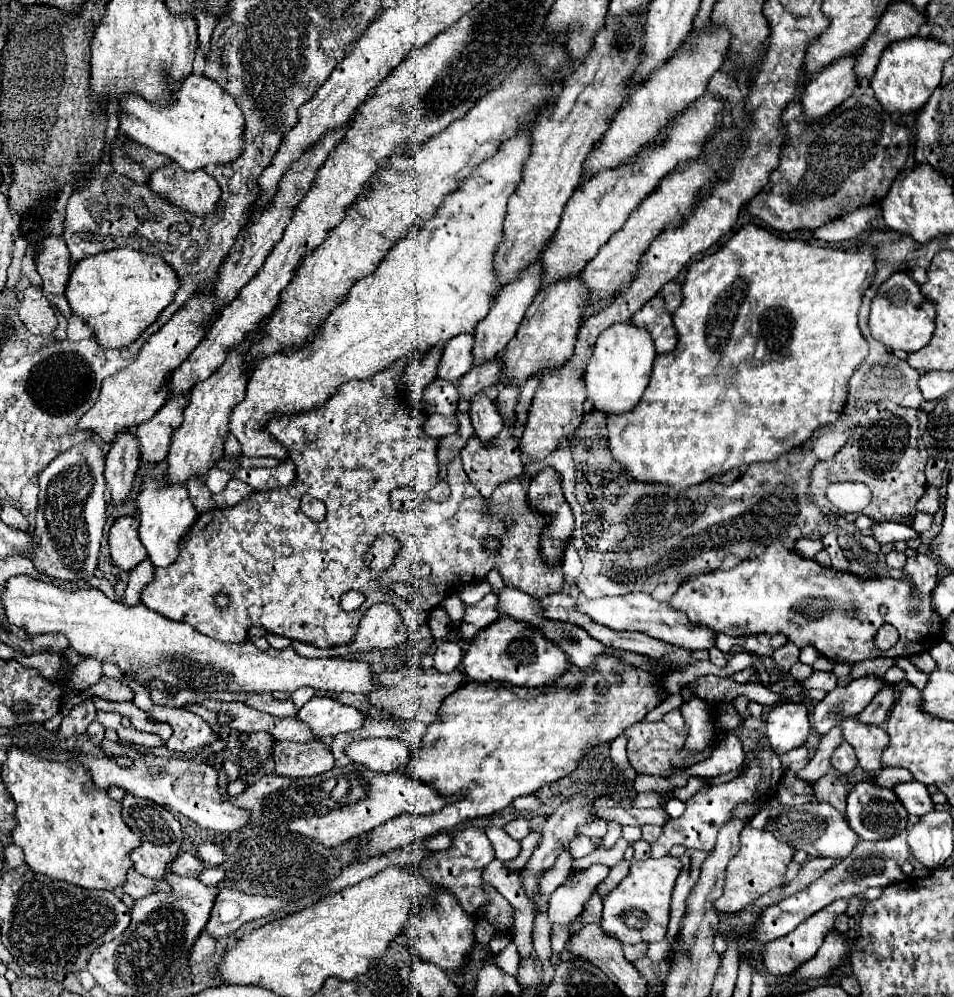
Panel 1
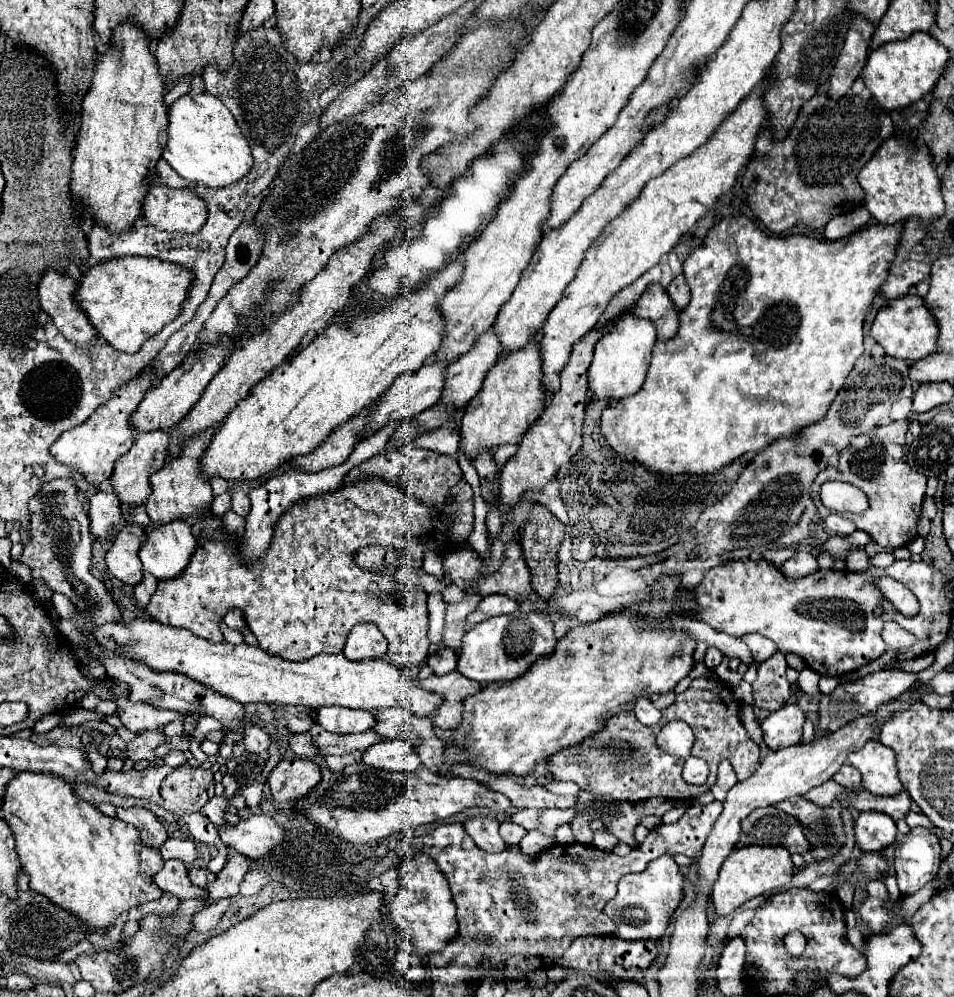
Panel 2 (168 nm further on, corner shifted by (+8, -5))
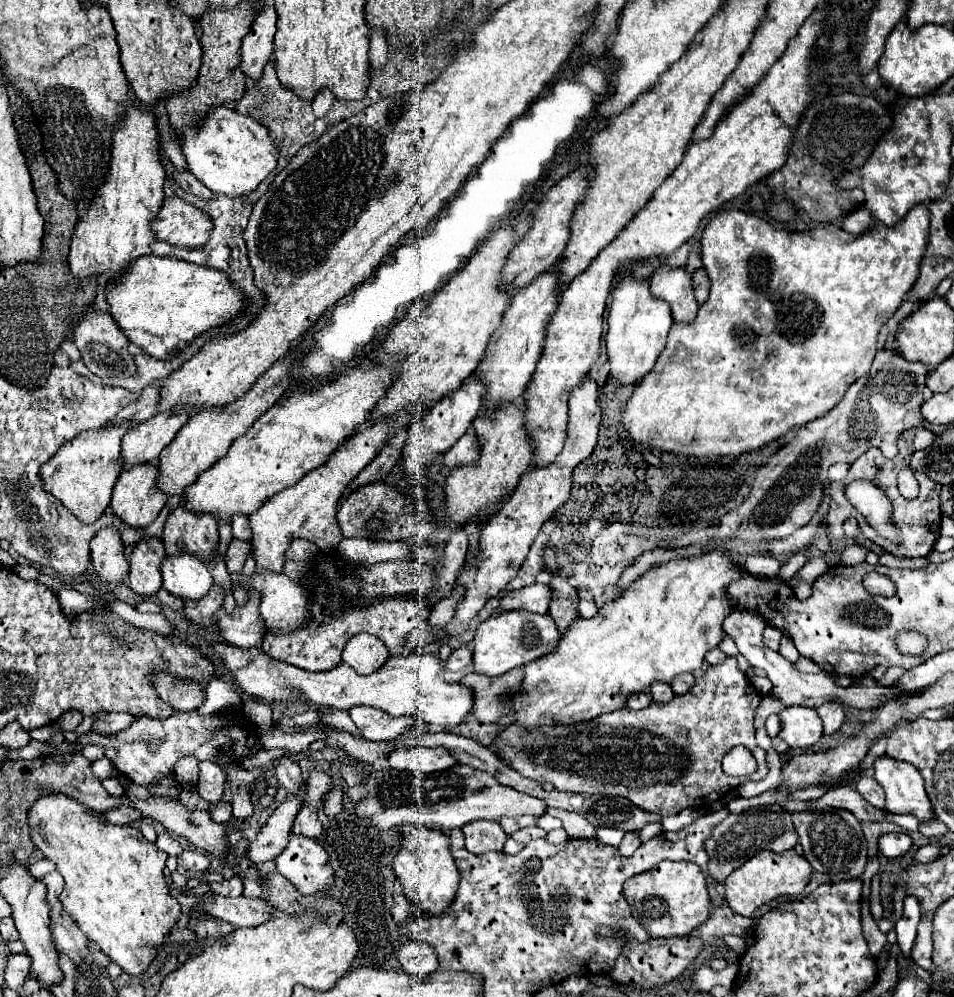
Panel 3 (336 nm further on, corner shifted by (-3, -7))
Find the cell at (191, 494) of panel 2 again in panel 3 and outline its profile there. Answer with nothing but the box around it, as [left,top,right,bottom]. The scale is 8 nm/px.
[162,498,218,562]

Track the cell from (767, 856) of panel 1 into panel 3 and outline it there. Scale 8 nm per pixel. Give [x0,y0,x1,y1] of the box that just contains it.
[726,850,812,916]

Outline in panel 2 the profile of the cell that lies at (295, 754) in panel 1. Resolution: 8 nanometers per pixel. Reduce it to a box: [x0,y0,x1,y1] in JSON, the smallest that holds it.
[267,758,321,814]

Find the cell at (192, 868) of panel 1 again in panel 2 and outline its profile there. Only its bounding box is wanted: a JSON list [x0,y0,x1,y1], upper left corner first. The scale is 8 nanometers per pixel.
[189,868,215,888]

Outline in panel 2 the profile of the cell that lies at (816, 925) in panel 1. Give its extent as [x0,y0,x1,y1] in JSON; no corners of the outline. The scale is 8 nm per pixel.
[785,932,805,956]

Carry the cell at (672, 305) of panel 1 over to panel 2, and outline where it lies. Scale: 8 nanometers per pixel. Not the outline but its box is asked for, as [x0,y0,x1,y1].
[667,274,691,310]

